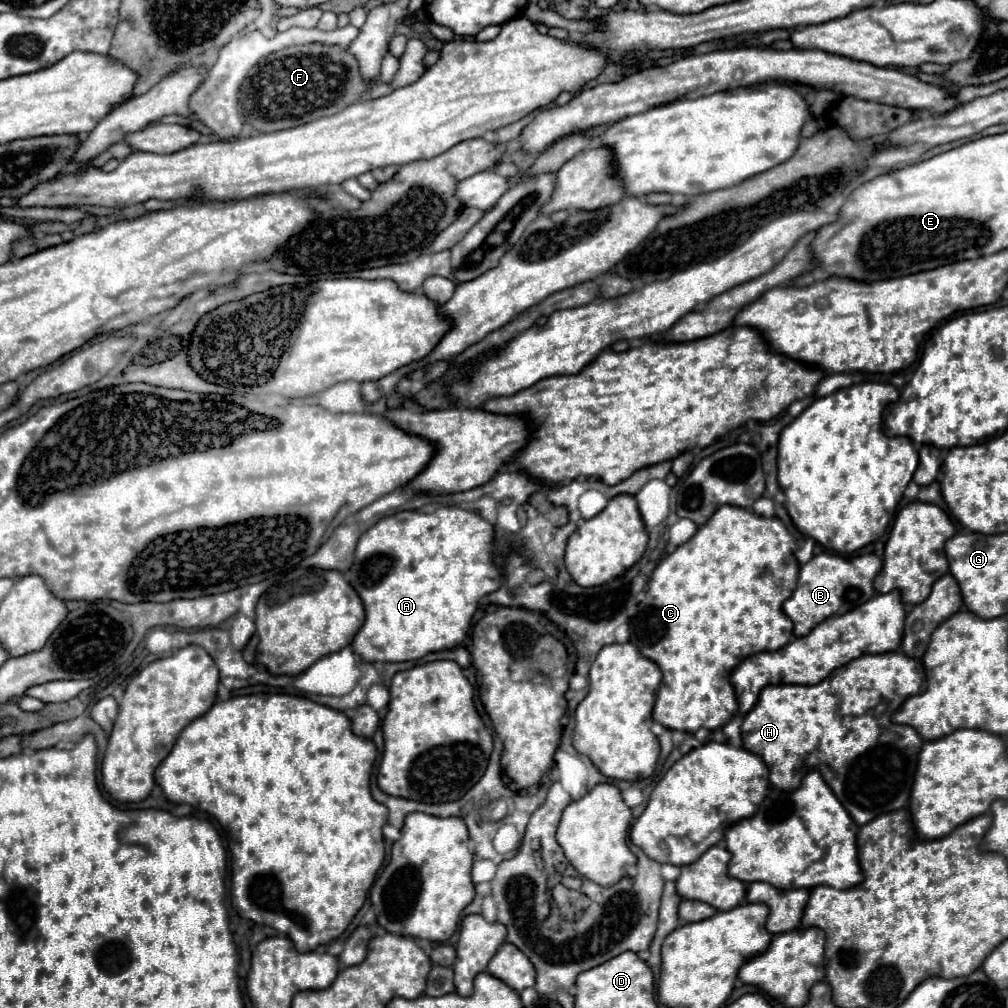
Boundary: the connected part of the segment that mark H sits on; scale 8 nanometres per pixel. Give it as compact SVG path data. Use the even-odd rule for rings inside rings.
M899 652L863 656L859 660L849 662L845 672L843 668L839 668L829 678L813 686L767 686L763 688L755 708L743 718L743 748L763 758L763 762L769 766L769 784L777 790L789 792L799 788L804 774L811 770L811 767L819 768L821 776L827 780L829 788L851 814L851 818L857 824L867 824L869 820L881 814L907 808L909 804L909 788L913 784L911 778L923 740L911 726L893 724L891 714L907 696L923 692L923 688L925 676L921 662L911 660L909 656L903 656Z

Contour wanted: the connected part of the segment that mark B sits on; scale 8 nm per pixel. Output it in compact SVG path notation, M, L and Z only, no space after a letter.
M817 554L813 560L801 566L799 584L793 596L783 604L785 614L793 622L795 636L807 636L811 628L821 624L825 618L835 614L847 614L857 606L865 604L875 596L873 580L883 568L883 562L875 554L861 556L837 556L837 554Z

